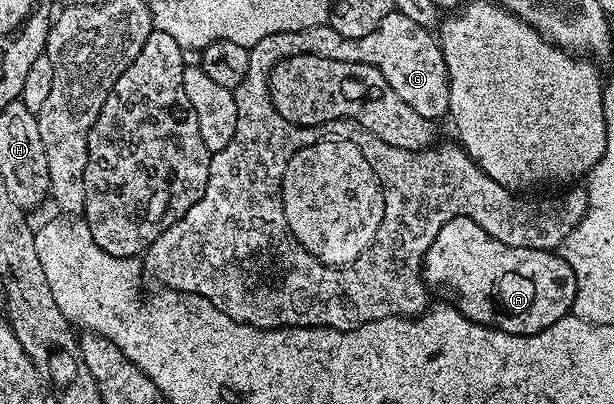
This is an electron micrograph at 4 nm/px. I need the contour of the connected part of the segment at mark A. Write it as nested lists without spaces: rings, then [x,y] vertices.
[[[452,218],[427,248],[421,277],[430,295],[454,306],[463,316],[505,334],[537,334],[572,311],[577,295],[575,272],[560,253],[515,248],[495,240],[475,220]]]

